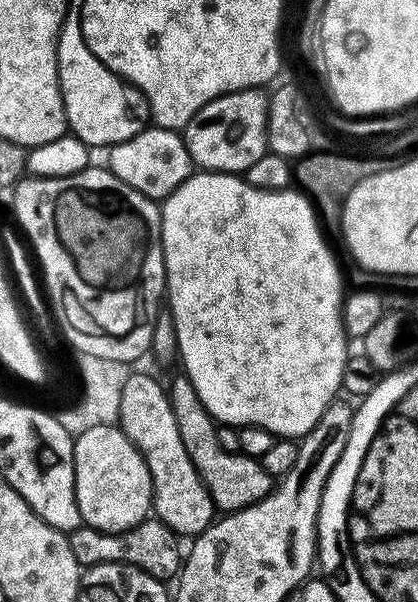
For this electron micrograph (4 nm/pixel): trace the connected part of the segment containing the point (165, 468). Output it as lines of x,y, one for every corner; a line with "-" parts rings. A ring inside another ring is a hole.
130,372
127,383
123,383
123,396
119,398
119,415
117,416
120,429
131,441
142,459
146,461
153,480
152,512
156,520
162,521
167,527
171,527
174,533
184,535
189,539
202,533
207,526
215,520
215,506
207,487
201,482
194,464
191,463
187,449
179,436
178,423
175,422
174,412
171,411
169,394
164,384
160,385
149,373

